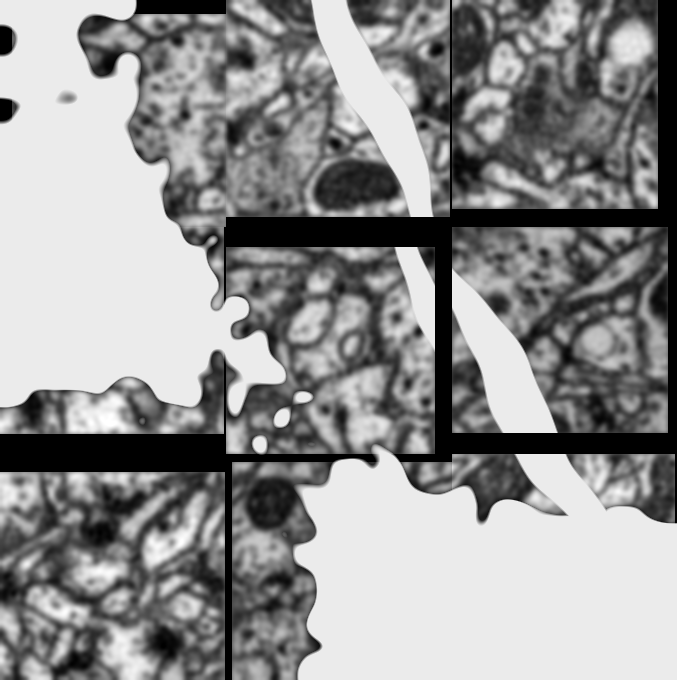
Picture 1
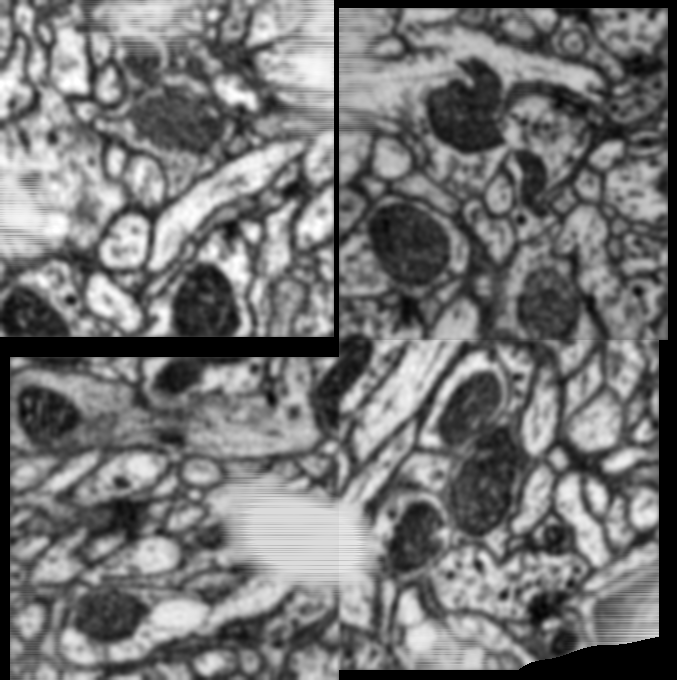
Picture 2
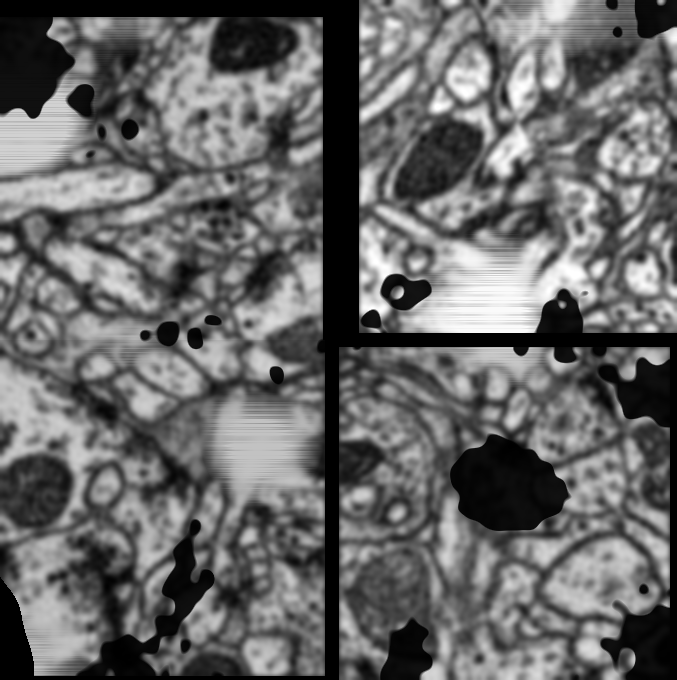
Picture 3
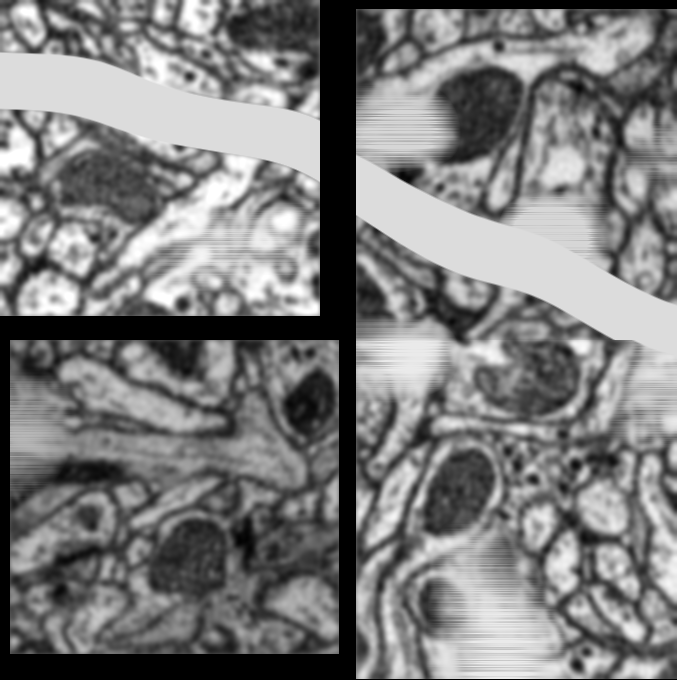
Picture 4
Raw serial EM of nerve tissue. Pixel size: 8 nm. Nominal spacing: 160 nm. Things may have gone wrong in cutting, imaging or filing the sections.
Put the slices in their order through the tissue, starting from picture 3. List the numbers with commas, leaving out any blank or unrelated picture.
3, 1, 2, 4

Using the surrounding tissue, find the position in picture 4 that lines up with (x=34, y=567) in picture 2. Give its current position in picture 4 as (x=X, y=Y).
(x=30, y=625)

